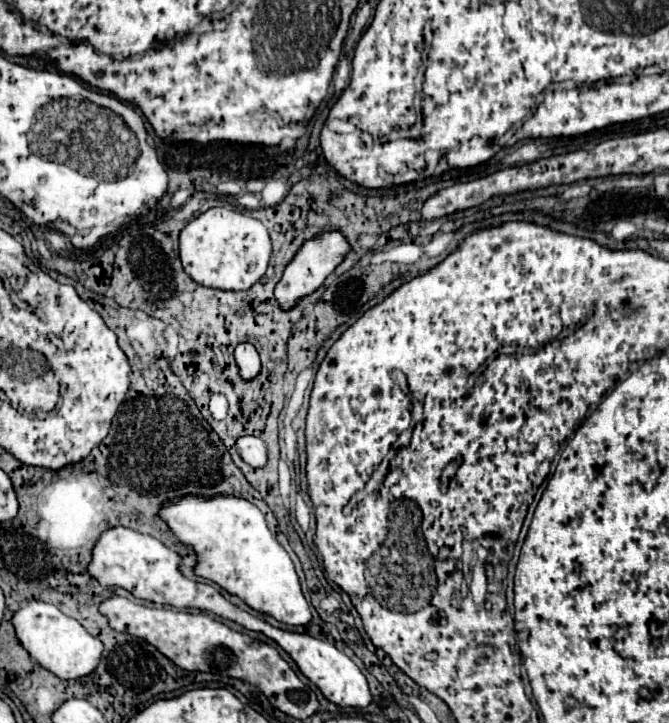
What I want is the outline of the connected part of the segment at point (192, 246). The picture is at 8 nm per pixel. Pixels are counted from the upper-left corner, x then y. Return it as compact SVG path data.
M214 207L186 223L186 227L180 231L180 261L184 271L198 284L206 285L226 291L248 290L252 287L252 281L258 281L266 273L266 265L272 255L270 235L266 227L256 221L254 217L242 213L242 211L230 211L224 207Z

